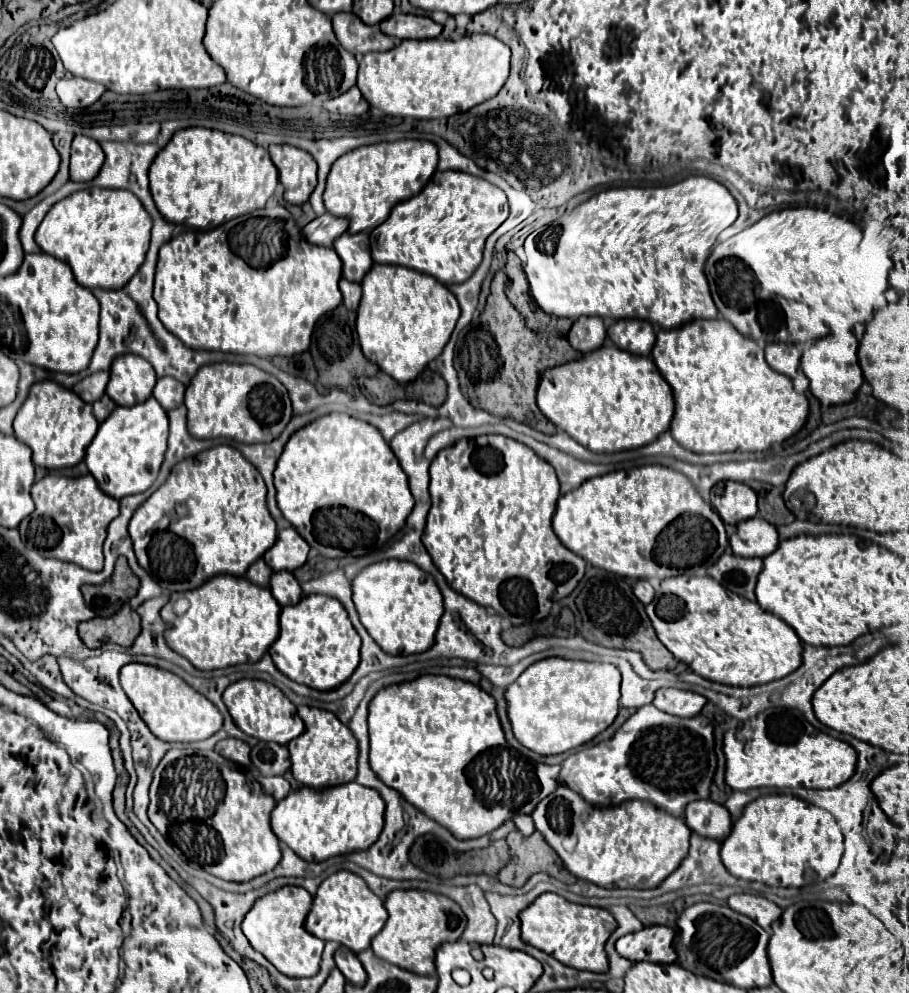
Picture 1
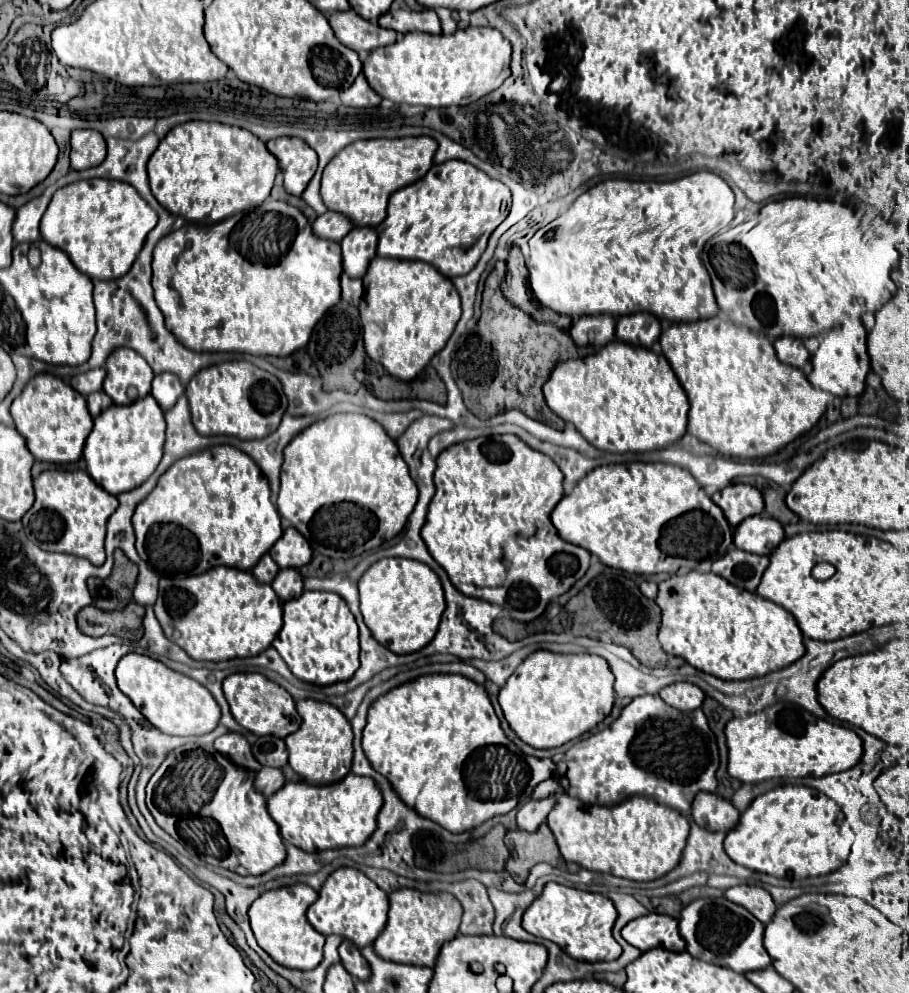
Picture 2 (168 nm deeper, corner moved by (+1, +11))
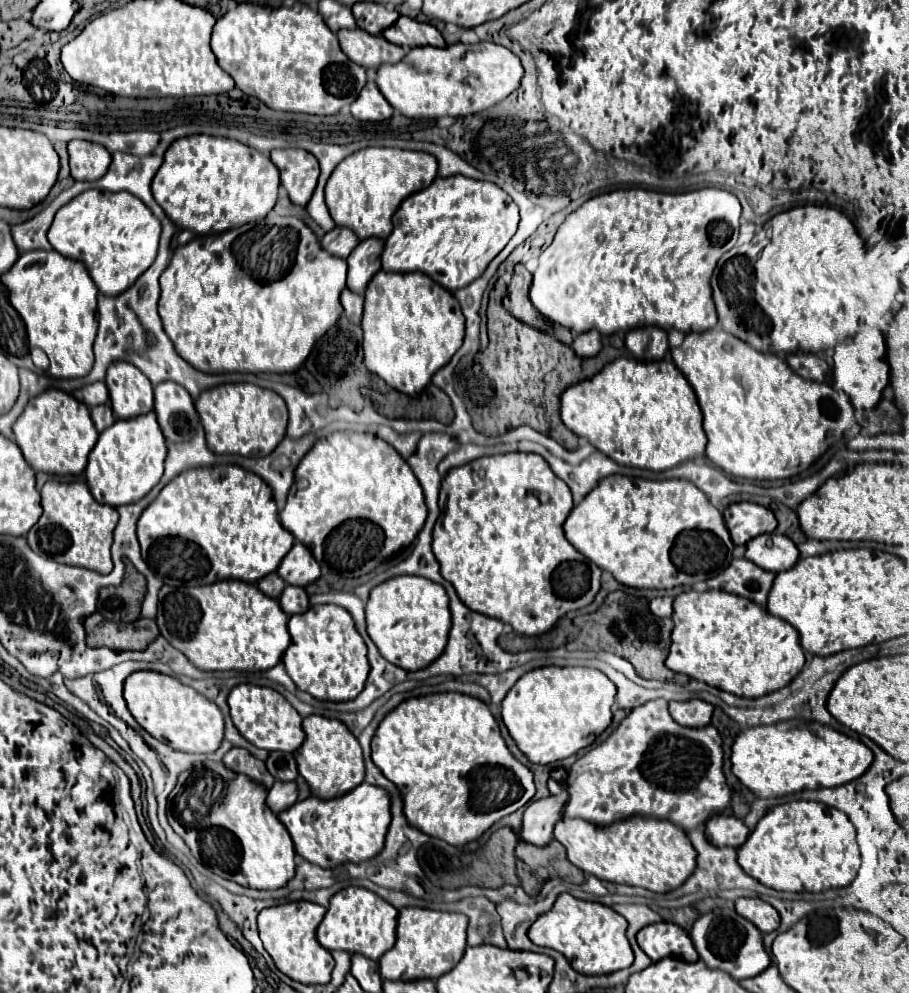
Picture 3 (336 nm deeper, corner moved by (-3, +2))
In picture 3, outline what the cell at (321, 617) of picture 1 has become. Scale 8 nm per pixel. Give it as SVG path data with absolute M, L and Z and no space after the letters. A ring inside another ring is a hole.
M334 604L310 606L304 614L294 614L288 622L292 644L284 654L288 676L302 690L318 700L346 702L364 690L370 672L366 644L354 628L352 616Z

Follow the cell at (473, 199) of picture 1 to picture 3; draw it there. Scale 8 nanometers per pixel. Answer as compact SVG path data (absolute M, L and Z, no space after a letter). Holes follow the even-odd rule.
M466 176L436 178L428 188L410 194L394 214L394 230L384 242L382 270L392 272L422 272L434 282L444 286L448 292L468 286L476 280L486 266L500 254L518 228L518 206L514 200L496 184L484 180L472 180Z

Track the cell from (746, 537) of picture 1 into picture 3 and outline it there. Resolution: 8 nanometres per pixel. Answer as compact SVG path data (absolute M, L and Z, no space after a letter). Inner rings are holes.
M778 532L760 534L746 544L746 558L756 562L756 566L764 566L764 570L780 572L794 566L800 558L794 542Z

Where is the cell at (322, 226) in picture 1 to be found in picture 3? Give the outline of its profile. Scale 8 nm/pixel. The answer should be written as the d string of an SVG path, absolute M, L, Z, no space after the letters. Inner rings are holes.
M336 226L334 230L330 230L324 238L322 238L322 248L338 258L348 258L348 254L358 246L358 238L352 230L348 228L340 228Z

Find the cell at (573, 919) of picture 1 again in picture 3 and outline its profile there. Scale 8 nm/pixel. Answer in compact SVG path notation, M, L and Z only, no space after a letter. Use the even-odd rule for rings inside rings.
M564 892L558 896L552 910L542 914L530 926L528 936L536 946L548 946L564 954L576 972L600 976L628 968L634 962L634 952L626 938L626 926L628 922L624 920L624 916L620 916L612 908L598 902L578 900L572 894Z

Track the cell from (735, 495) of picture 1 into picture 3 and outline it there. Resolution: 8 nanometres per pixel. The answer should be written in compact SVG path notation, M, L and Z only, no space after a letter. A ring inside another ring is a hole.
M740 502L726 508L724 522L736 546L744 546L752 538L776 530L774 514L768 508L752 502Z

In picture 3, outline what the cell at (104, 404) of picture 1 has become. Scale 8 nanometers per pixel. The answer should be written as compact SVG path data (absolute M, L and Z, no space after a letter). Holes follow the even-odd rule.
M110 404L94 406L94 408L90 408L90 414L92 414L94 426L96 426L98 432L106 430L108 426L112 426L112 422L116 422L116 414L114 414L114 410L110 408Z

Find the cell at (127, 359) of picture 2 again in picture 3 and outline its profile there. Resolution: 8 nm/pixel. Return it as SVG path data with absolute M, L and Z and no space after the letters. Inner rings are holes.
M114 362L106 374L106 386L112 410L116 410L118 418L136 418L136 414L152 412L154 388L136 366Z

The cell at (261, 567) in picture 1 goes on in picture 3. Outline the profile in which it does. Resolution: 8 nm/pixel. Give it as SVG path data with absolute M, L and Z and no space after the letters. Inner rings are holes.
M272 572L272 574L268 574L266 578L262 578L260 582L258 582L258 588L264 592L264 594L268 594L270 598L280 598L280 594L282 594L282 590L286 588L286 582L276 574L276 572Z

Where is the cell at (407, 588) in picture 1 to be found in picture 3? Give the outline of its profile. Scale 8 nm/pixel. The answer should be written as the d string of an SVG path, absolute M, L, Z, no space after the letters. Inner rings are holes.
M396 576L378 584L370 592L366 620L368 636L378 646L380 654L388 662L412 672L426 668L444 652L452 626L446 590L422 576Z

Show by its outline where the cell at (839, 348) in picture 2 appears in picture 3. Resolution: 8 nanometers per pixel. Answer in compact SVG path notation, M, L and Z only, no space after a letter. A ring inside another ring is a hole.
M878 328L858 332L854 340L838 344L834 348L832 360L834 360L834 372L832 372L834 386L850 396L854 408L874 408L880 402L882 392L890 382L890 366L886 362L884 334Z

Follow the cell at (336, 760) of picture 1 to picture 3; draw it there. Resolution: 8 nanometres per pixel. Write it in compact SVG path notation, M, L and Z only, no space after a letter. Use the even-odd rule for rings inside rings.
M308 716L302 720L302 730L306 732L306 740L294 752L294 758L300 776L308 782L314 796L324 800L338 798L364 782L362 748L354 734L342 722L324 716Z

